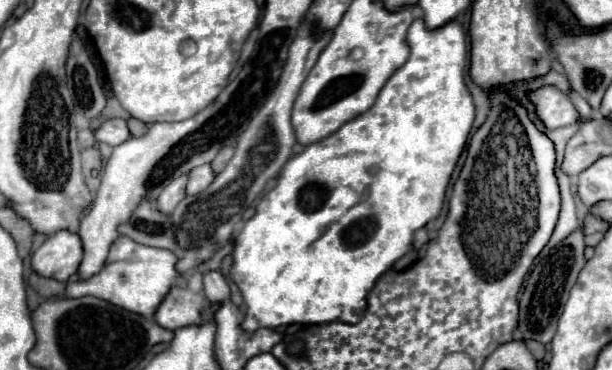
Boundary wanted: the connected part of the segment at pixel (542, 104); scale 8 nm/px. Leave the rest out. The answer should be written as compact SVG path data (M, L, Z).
M541 86L537 90L529 90L527 98L535 106L535 114L539 116L539 120L549 130L577 124L581 118L569 96L555 86Z

